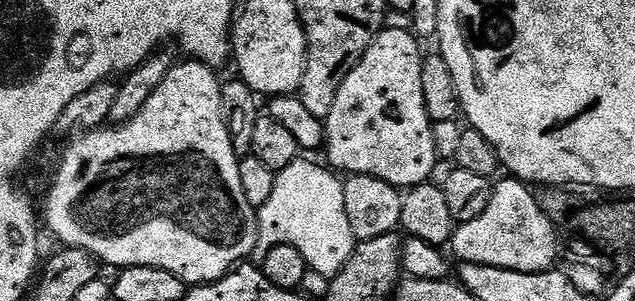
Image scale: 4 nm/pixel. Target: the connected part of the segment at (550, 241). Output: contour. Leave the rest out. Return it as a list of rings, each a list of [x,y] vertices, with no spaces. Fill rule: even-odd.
[[[507,178],[501,184],[497,183],[492,190],[490,206],[474,218],[474,222],[466,222],[459,225],[452,236],[451,251],[456,251],[457,261],[465,264],[485,264],[486,266],[498,266],[515,272],[547,272],[553,267],[556,260],[556,244],[558,245],[558,233],[555,226],[546,218],[542,206],[538,206],[536,193],[525,181],[515,178]]]

